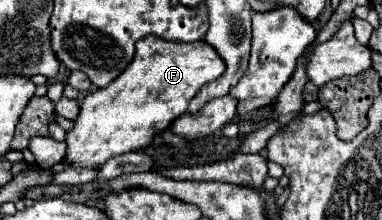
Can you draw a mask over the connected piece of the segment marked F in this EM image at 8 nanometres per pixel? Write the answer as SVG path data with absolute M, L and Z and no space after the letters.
M147 36L139 40L135 58L129 64L129 68L125 68L125 72L119 74L109 86L89 92L83 98L79 116L73 120L73 128L67 132L67 138L65 138L67 154L61 160L61 164L69 168L97 168L97 166L103 166L109 158L147 148L161 130L167 130L181 114L187 112L187 106L191 98L197 94L197 90L203 84L217 80L223 72L225 72L225 64L221 56L205 40L191 42L191 44L169 42L159 36Z

